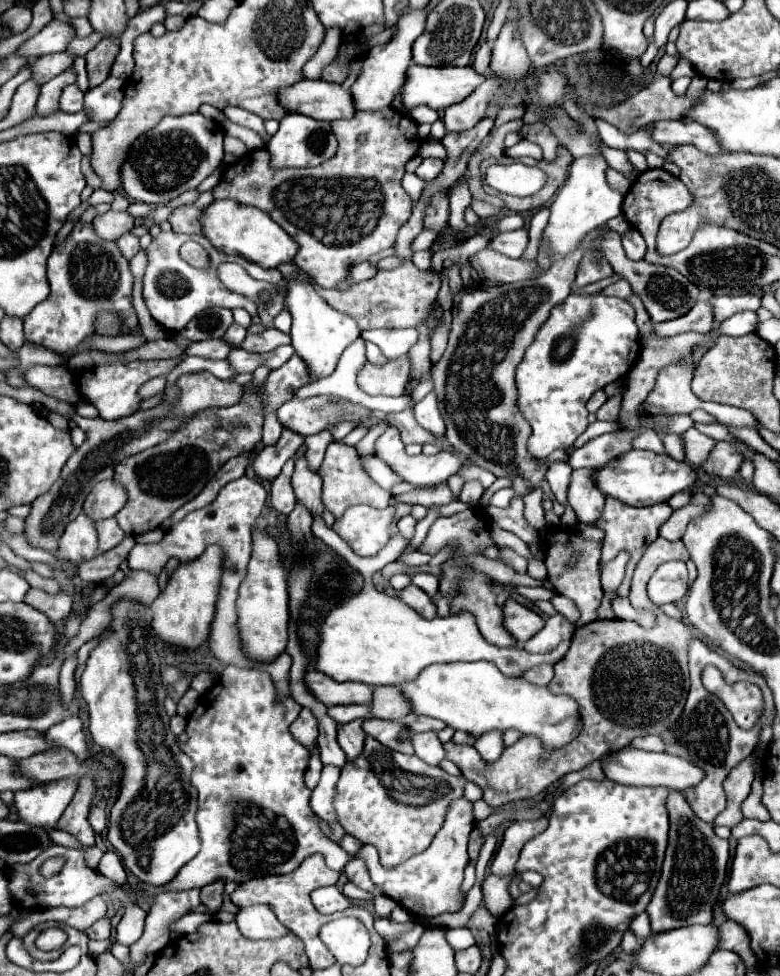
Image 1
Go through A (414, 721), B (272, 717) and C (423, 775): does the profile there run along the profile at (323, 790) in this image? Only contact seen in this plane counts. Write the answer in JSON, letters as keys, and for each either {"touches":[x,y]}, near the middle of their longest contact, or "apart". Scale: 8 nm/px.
{"A":"apart","B":{"touches":[310,805]},"C":{"touches":[335,794]}}

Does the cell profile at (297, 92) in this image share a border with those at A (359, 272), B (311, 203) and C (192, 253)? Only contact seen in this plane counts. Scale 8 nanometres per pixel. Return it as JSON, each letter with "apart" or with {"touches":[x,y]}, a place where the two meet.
{"A":"apart","B":{"touches":[343,118]},"C":"apart"}

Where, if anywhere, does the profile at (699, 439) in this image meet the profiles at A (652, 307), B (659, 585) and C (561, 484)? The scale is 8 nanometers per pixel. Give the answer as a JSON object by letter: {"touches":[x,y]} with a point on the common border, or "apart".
{"A":"apart","B":"apart","C":"apart"}

